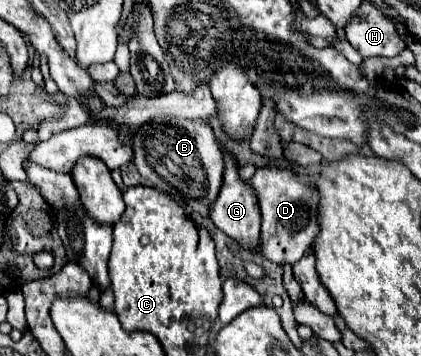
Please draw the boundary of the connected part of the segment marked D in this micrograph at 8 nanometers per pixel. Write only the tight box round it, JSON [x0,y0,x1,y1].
[249,169,319,263]

